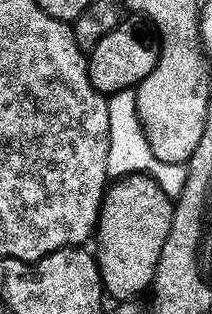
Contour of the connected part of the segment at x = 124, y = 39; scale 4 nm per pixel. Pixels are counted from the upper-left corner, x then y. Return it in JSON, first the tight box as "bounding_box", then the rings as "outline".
{"bounding_box":[87,16,161,96],"outline":[[[137,16],[129,19],[122,20],[115,28],[111,28],[111,32],[107,32],[107,36],[103,36],[103,40],[99,40],[99,44],[95,44],[95,48],[87,54],[91,84],[106,96],[136,88],[159,60],[161,43],[153,24]]]}

